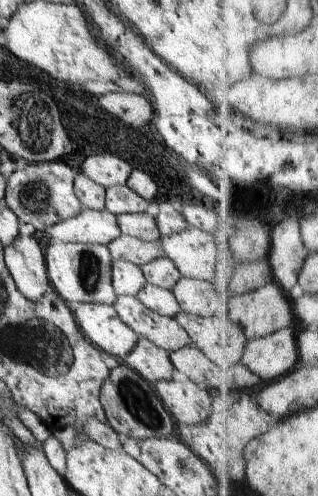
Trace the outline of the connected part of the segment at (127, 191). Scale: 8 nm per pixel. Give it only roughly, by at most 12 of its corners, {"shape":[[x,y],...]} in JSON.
{"shape":[[127,184],[106,188],[113,215],[145,212],[149,201]]}

